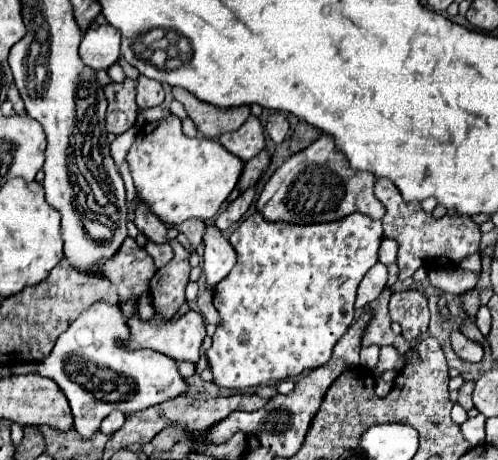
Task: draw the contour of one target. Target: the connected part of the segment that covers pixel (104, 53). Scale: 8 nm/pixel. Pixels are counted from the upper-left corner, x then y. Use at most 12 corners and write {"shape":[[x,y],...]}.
{"shape":[[111,25],[91,27],[79,57],[109,69],[119,57],[121,35]]}

